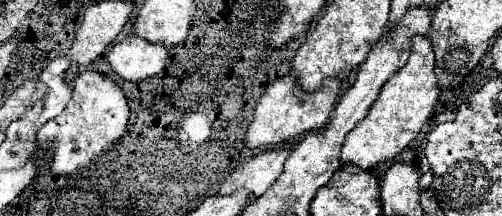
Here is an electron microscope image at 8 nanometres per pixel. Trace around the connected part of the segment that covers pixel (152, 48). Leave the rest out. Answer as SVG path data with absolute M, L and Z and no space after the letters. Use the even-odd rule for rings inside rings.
M129 35L111 47L107 61L123 81L143 81L163 71L167 49L159 43L153 45L145 39Z

